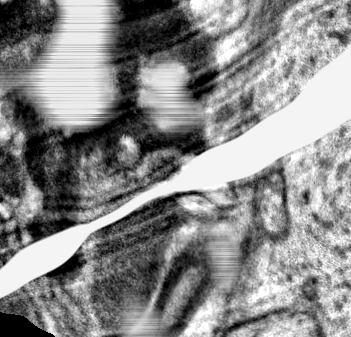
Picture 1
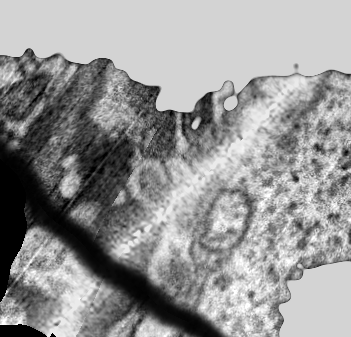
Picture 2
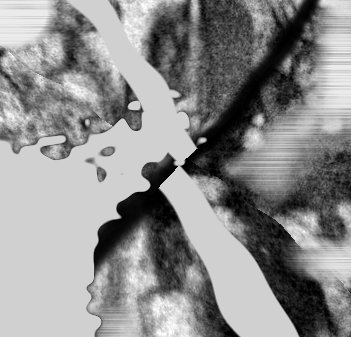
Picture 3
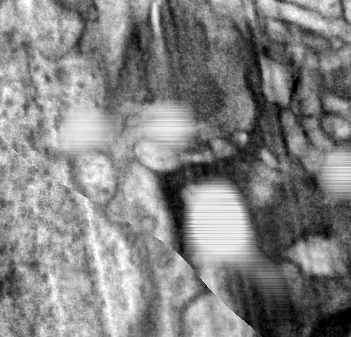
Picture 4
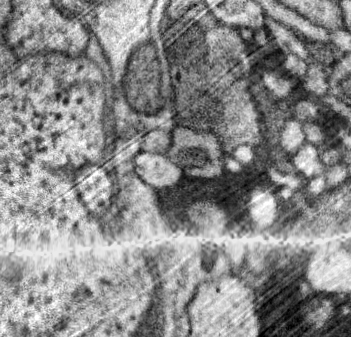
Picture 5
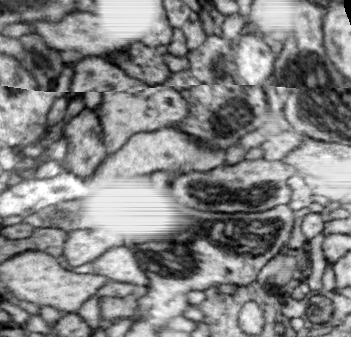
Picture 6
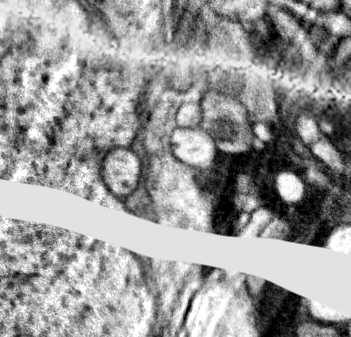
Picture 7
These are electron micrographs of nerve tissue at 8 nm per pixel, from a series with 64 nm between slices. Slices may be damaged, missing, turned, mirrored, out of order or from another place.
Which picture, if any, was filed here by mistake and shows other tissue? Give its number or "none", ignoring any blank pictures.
6

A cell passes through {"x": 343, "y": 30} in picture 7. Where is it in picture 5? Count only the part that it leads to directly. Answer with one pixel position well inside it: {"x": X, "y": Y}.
{"x": 344, "y": 42}

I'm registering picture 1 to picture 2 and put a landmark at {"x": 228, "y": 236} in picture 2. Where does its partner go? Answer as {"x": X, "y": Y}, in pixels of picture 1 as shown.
{"x": 274, "y": 185}

